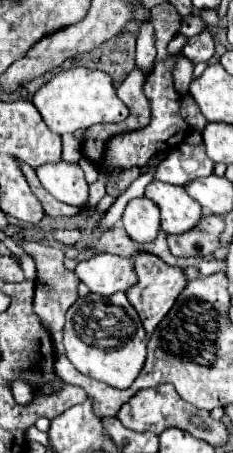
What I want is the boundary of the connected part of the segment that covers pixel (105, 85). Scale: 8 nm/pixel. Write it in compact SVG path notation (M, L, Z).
M71 67L59 71L51 81L37 89L33 95L33 105L41 113L45 125L59 135L87 129L97 123L119 123L129 115L129 109L115 93L113 79L99 69L87 67Z

